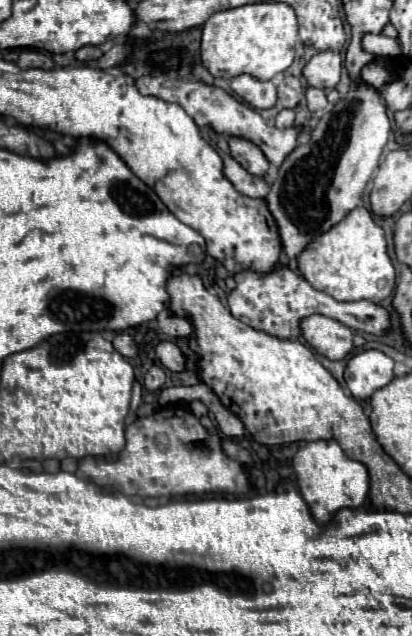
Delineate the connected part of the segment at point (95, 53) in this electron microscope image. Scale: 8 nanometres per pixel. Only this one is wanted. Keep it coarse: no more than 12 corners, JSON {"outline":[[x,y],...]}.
{"outline":[[84,46],[76,52],[82,62],[98,60],[102,50],[98,46]]}

